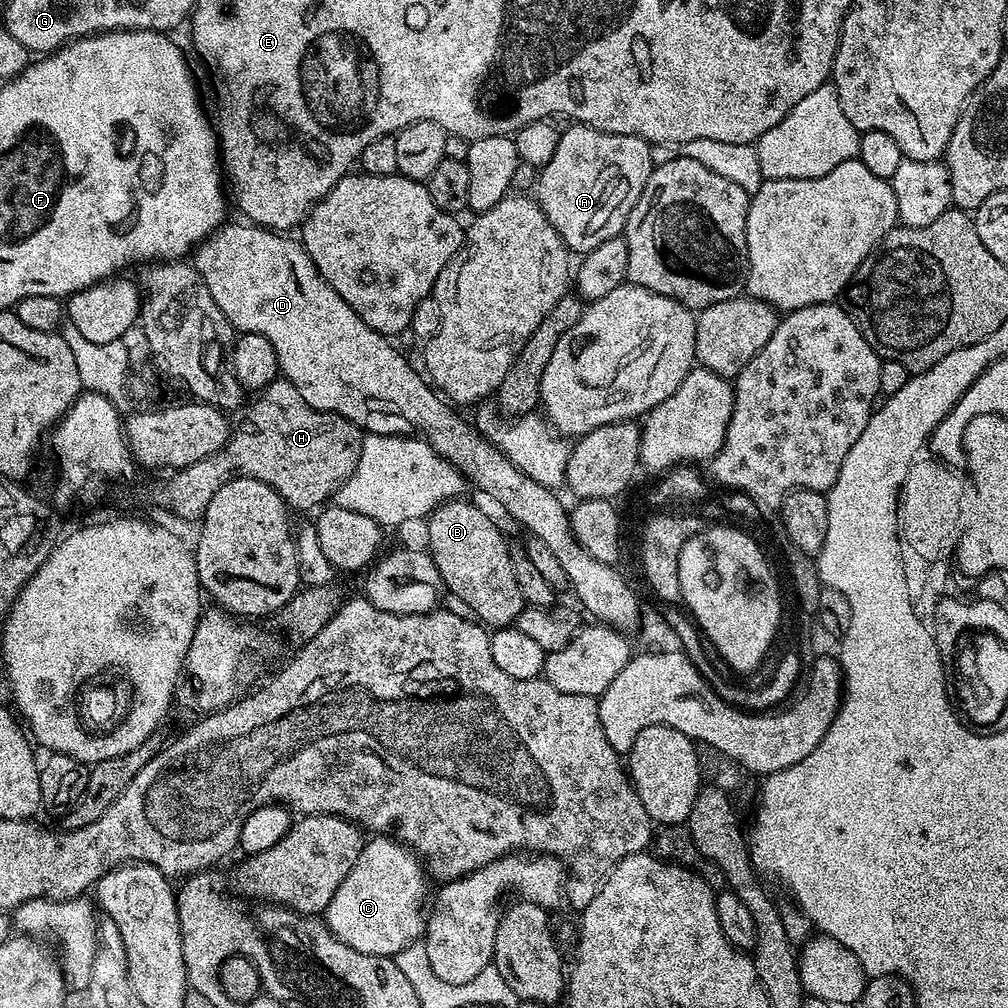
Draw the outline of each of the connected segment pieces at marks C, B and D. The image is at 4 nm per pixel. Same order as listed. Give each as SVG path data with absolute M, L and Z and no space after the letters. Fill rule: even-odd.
M376 834L365 839L362 854L358 854L358 862L346 874L342 886L330 898L330 906L324 913L323 919L328 928L339 940L346 942L354 950L371 956L390 956L395 958L402 950L417 943L426 932L426 916L420 913L424 908L424 895L428 892L429 873L411 848L401 844L399 840L388 834Z
M464 498L441 504L427 517L427 524L426 551L438 570L441 585L447 591L449 588L481 625L492 630L515 625L526 605L512 569L510 544L504 541L499 526L478 505L467 504Z
M228 222L217 228L194 252L196 273L202 278L206 290L210 290L210 298L218 302L218 310L226 314L233 329L240 334L262 334L262 338L274 346L274 354L278 354L280 376L289 380L294 390L298 390L298 394L302 394L302 398L306 398L314 410L338 414L374 436L407 436L411 429L417 437L423 438L442 459L449 460L462 473L471 487L473 484L481 488L490 499L497 500L528 534L542 538L542 542L550 546L558 562L562 562L562 570L566 570L571 591L576 591L581 606L592 618L609 628L617 628L619 632L631 633L631 628L633 631L640 623L641 601L636 601L636 592L619 572L619 567L598 562L598 558L590 555L576 541L569 509L566 504L564 508L563 502L556 497L557 493L534 482L525 472L512 465L495 444L473 425L472 429L456 413L459 411L421 375L418 368L416 373L415 366L392 345L393 341L389 337L366 326L360 315L329 286L326 278L322 278L299 239L291 240L291 235L251 222L239 223Z

